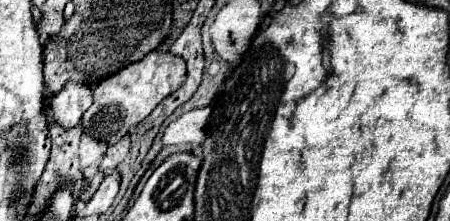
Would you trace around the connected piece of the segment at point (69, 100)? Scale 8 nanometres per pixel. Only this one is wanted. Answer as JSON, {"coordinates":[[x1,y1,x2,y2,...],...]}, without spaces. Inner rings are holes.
{"coordinates":[[71,80,69,84,65,84,65,88,61,88,61,92,51,98,47,114,53,116,55,124,71,130,79,124,81,114,91,106,91,102,93,96,89,84,77,84,75,80]]}

